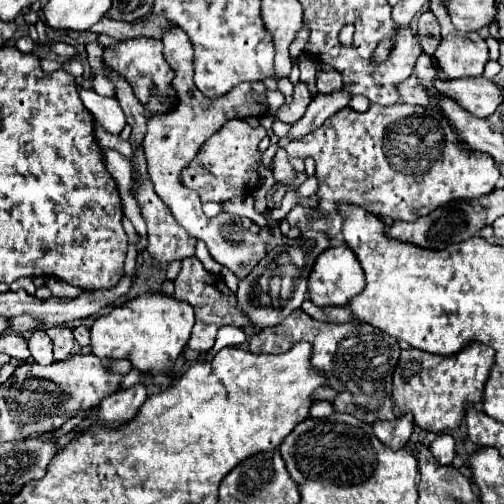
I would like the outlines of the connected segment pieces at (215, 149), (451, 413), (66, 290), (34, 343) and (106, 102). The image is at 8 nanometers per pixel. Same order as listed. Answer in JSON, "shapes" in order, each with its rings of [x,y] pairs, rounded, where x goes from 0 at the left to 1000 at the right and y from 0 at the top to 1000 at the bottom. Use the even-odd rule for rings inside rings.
{"shapes":[[[[454,238],[395,298],[383,321],[359,341],[363,369],[387,377],[399,401],[446,401],[466,389],[494,389],[514,361],[514,282],[530,270],[522,250],[494,250],[482,238]]],[[[935,683],[903,706],[863,706],[827,690],[796,698],[780,738],[784,813],[812,813],[823,841],[847,857],[883,857],[915,845],[927,798],[954,798],[958,774],[982,718],[982,694],[958,683]]],[[[91,550],[89,567],[113,591],[141,591],[141,587],[157,587],[157,583],[169,579],[169,575],[161,575],[153,567],[141,567],[141,563],[133,563],[133,560],[125,560],[125,556],[109,550]]],[[[69,655],[65,667],[54,675],[58,694],[62,694],[62,710],[73,722],[101,722],[105,718],[105,683],[101,671],[93,667],[89,655]]],[[[161,179],[161,198],[216,266],[236,266],[248,254],[248,226],[228,194],[204,194],[185,179]]]]}

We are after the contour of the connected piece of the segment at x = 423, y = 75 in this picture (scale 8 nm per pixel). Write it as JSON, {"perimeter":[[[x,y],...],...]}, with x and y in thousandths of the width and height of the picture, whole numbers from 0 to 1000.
{"perimeter":[[[835,107],[835,115],[831,115],[827,127],[823,127],[823,151],[831,155],[831,163],[835,163],[839,171],[859,175],[859,147],[863,147],[863,143],[867,143],[867,131],[863,131],[859,115],[847,111],[847,107]]]}

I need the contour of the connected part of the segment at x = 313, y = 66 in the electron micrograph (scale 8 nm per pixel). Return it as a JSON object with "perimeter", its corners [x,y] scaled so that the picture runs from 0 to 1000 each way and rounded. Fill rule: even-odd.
{"perimeter":[[[597,107],[593,111],[593,139],[597,139],[597,163],[609,163],[613,179],[617,179],[617,194],[629,190],[629,171],[625,171],[625,147],[629,147],[629,123],[621,119],[621,111]]]}

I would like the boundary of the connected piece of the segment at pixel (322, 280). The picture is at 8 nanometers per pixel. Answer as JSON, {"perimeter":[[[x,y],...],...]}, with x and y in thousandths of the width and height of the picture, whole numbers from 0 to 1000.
{"perimeter":[[[685,484],[645,496],[629,512],[621,540],[613,548],[613,595],[637,611],[641,607],[688,607],[700,587],[720,579],[720,571],[724,571],[720,532],[712,528],[712,516],[696,500],[696,492],[688,492]]]}

